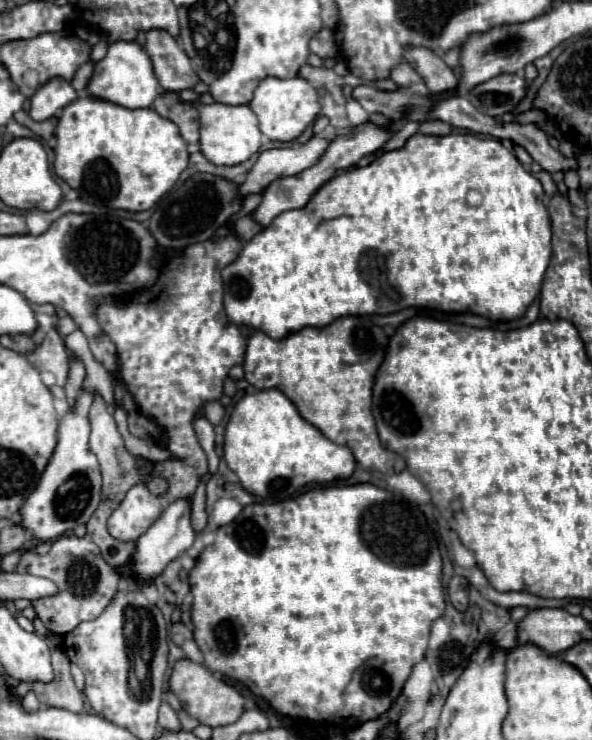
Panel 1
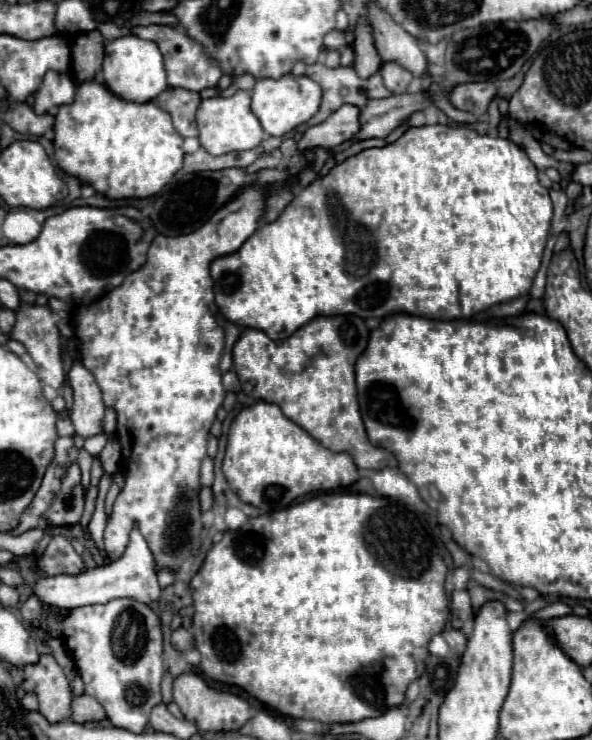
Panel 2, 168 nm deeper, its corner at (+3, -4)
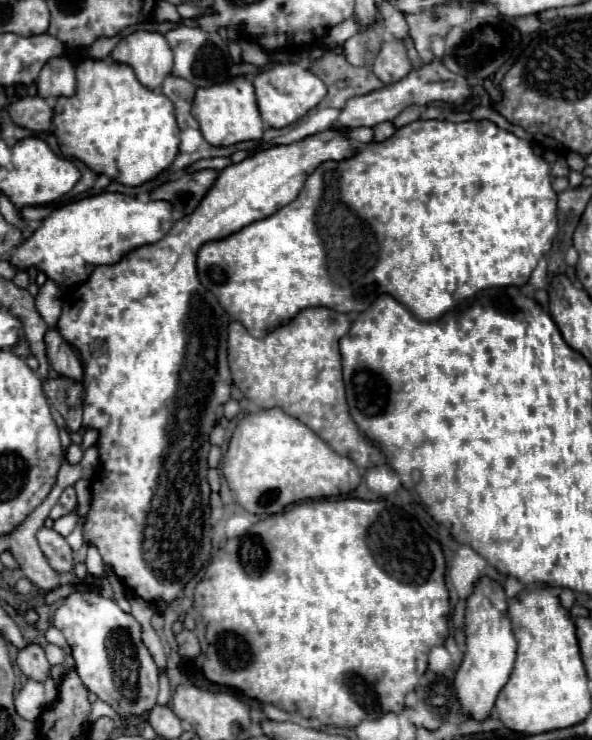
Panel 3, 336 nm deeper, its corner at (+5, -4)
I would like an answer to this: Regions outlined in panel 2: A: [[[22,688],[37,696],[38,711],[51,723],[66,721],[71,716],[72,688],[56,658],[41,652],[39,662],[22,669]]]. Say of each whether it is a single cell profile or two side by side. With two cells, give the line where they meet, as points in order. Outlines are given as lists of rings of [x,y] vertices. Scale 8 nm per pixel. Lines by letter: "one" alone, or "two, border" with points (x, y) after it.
A: one

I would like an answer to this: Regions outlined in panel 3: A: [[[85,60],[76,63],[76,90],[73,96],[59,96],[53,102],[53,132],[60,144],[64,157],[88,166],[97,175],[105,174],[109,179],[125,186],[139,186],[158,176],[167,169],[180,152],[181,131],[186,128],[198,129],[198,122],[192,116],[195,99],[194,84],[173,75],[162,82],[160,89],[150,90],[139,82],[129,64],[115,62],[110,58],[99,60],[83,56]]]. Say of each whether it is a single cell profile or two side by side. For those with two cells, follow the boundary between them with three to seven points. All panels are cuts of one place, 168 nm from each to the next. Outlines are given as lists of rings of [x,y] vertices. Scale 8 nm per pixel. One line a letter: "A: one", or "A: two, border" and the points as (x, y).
A: two, border (160, 88), (162, 93), (172, 103), (176, 124), (182, 130)

